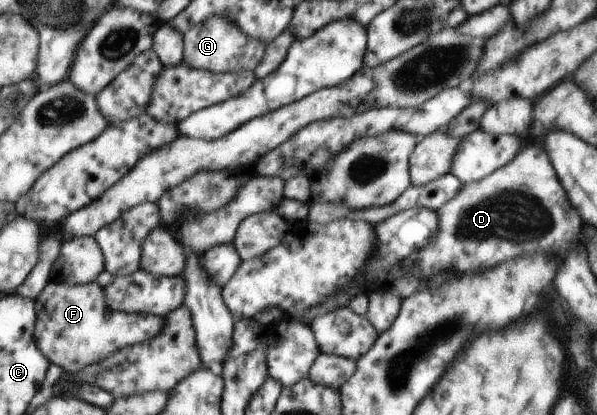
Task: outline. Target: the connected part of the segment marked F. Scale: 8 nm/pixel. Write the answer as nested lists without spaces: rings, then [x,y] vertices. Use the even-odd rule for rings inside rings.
[[[51,282],[34,300],[37,319],[33,335],[39,351],[65,372],[78,372],[87,364],[101,361],[124,347],[155,337],[165,323],[151,314],[130,314],[109,309],[106,293],[97,282],[72,284]]]

